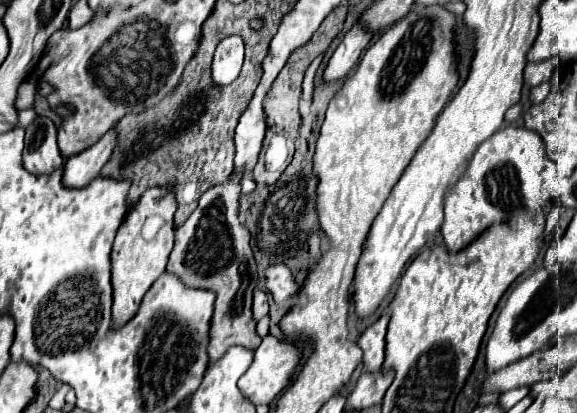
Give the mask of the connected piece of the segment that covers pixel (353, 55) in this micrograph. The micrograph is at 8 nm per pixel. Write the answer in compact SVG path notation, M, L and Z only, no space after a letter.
M354 24L352 30L340 42L340 46L334 50L330 62L328 62L326 70L324 70L324 76L322 76L324 84L346 80L346 76L356 66L362 50L368 48L370 40L372 40L372 34L368 34L364 28L360 28L358 24Z

